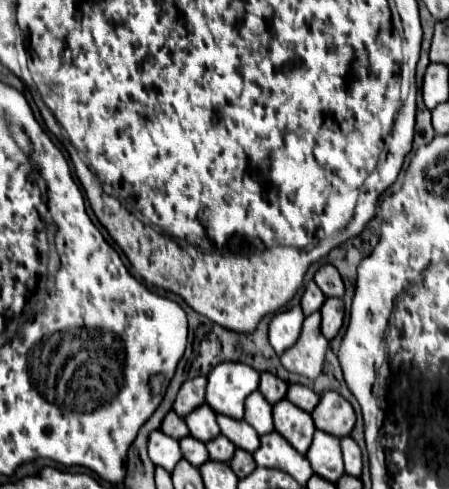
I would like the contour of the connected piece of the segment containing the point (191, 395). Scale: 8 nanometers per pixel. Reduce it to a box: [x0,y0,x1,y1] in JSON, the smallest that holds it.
[174,377,206,417]

